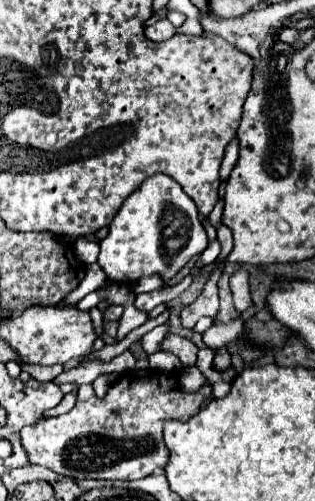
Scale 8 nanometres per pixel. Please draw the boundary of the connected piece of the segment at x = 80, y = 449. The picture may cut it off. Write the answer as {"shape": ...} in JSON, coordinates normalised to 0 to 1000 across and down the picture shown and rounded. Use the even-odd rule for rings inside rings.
{"shape":[[[422,741],[390,745],[333,784],[333,792],[308,792],[289,768],[257,768],[244,784],[238,812],[187,832],[156,832],[124,840],[117,848],[92,848],[67,860],[67,884],[92,904],[92,920],[156,932],[162,940],[225,952],[225,956],[378,956],[422,960],[479,948],[498,932],[517,936],[537,900],[517,884],[517,844],[530,836],[600,836],[613,832],[638,808],[670,796],[676,768],[657,760],[632,780],[594,784],[568,768],[568,752],[556,745],[473,741],[460,752],[435,752]]]}

